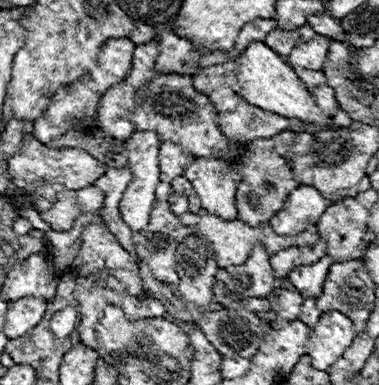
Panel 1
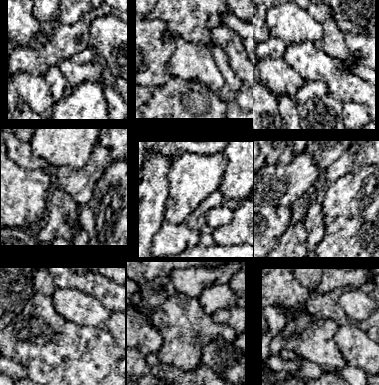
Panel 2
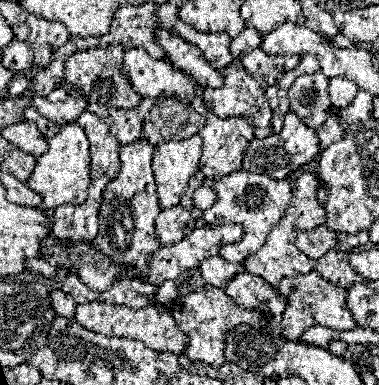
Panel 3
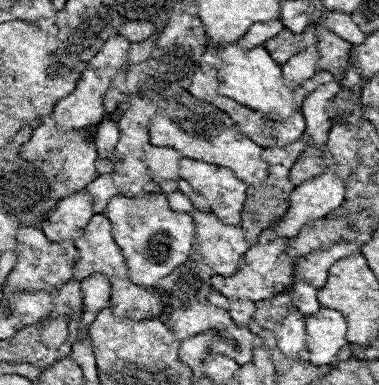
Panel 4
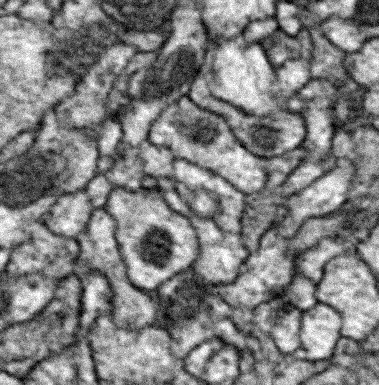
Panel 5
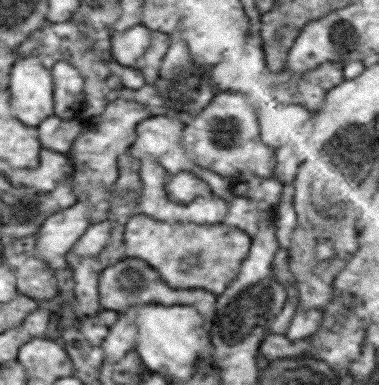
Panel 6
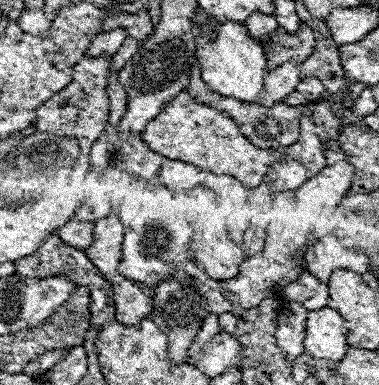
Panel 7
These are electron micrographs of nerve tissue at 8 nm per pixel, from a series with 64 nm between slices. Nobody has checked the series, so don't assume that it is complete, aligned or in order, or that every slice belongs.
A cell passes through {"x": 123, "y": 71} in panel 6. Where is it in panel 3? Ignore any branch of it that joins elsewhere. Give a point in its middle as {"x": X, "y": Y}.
{"x": 278, "y": 155}

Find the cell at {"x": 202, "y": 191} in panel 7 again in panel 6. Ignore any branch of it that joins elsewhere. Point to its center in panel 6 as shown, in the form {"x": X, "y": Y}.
{"x": 183, "y": 188}

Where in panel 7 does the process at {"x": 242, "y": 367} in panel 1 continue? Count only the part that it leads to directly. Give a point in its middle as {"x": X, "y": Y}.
{"x": 221, "y": 354}

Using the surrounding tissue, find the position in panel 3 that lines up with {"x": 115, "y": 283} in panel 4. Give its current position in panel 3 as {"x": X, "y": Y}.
{"x": 302, "y": 226}

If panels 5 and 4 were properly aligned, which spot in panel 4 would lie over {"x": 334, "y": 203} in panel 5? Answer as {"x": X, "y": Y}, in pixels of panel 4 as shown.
{"x": 333, "y": 203}

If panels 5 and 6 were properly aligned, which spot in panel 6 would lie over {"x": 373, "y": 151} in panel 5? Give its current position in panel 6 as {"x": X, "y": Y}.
{"x": 32, "y": 278}

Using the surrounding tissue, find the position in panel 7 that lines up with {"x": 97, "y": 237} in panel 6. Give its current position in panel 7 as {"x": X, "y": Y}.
{"x": 291, "y": 175}

